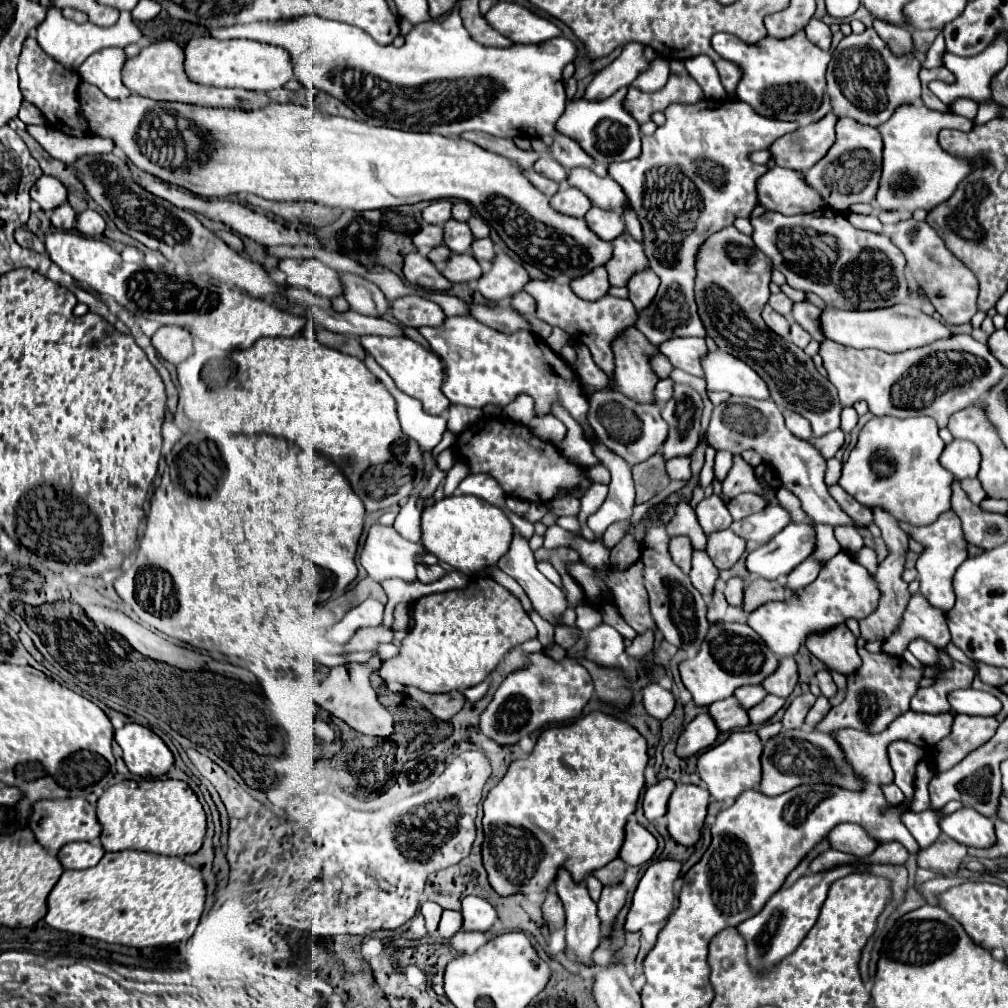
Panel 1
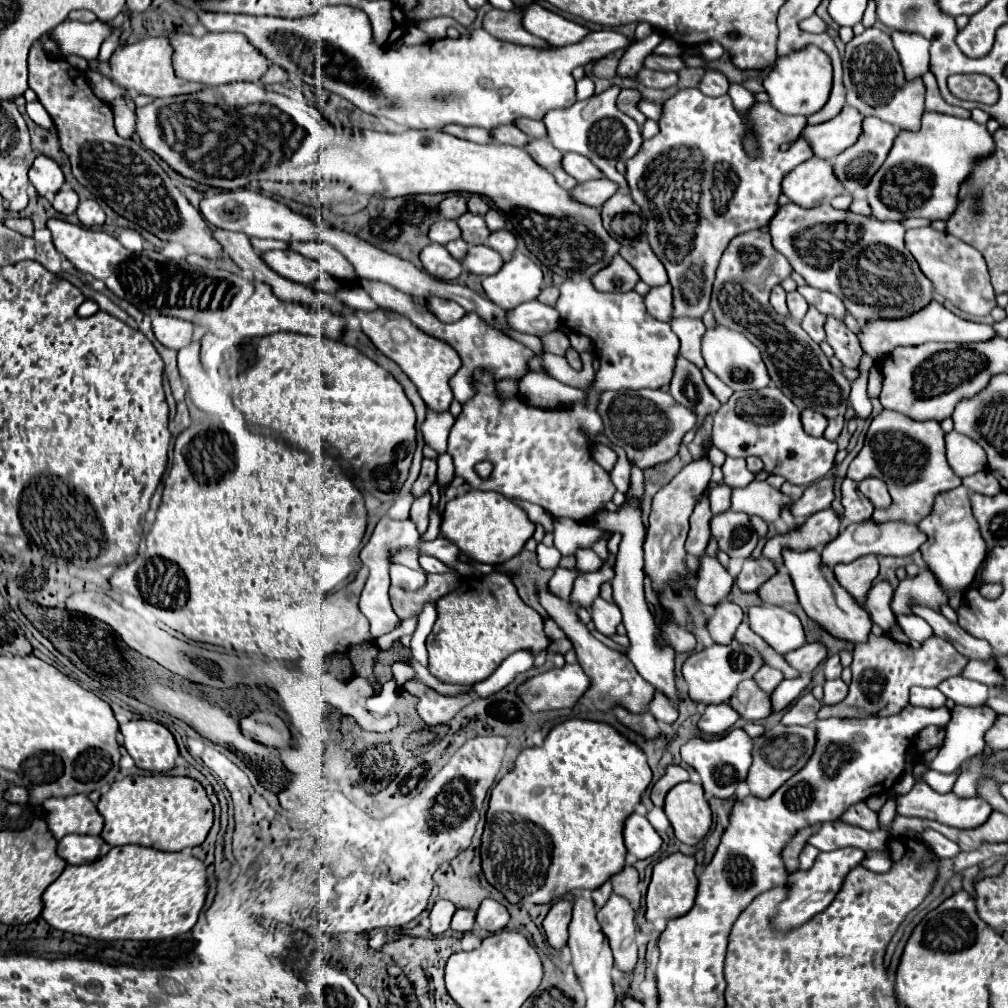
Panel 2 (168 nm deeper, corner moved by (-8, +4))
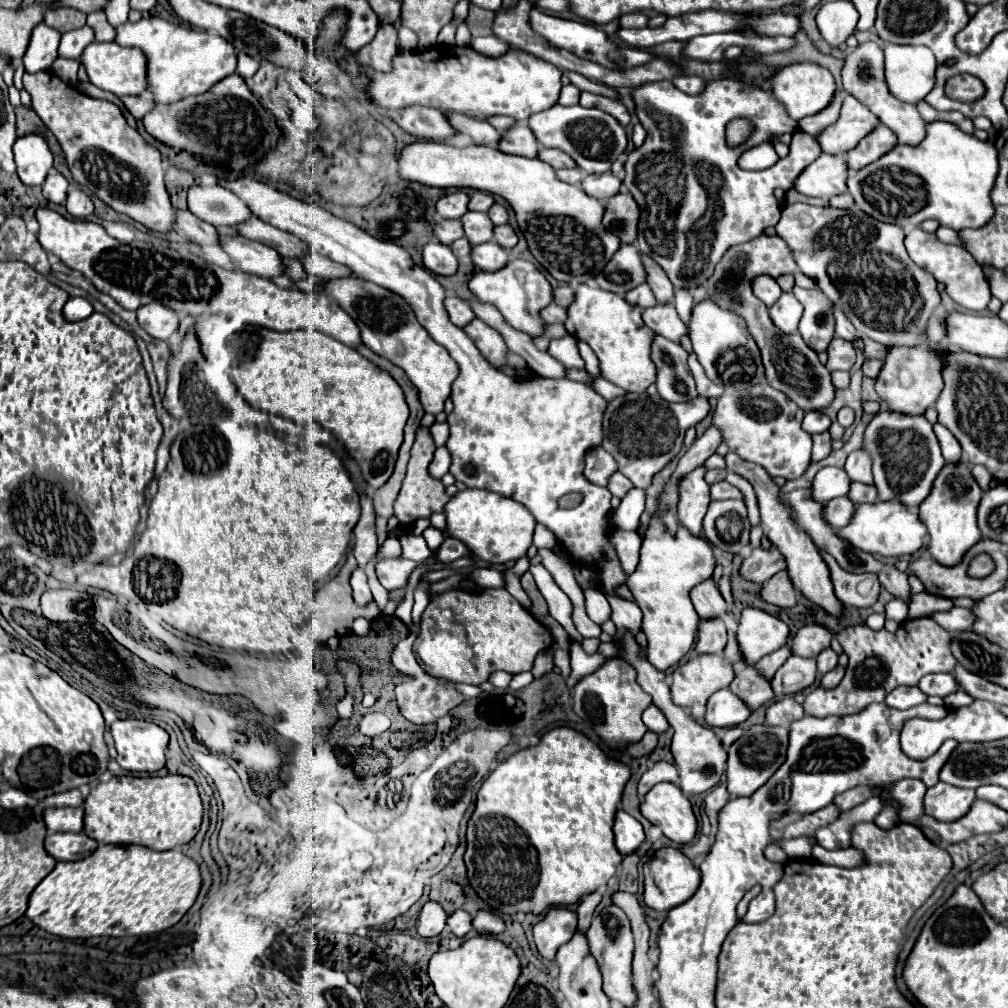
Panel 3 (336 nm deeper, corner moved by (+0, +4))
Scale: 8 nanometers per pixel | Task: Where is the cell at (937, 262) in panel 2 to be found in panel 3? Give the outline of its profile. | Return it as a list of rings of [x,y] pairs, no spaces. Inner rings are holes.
[[[912,227],[910,231],[906,231],[906,249],[910,253],[910,259],[924,269],[926,273],[930,273],[938,283],[944,285],[946,293],[962,307],[970,309],[970,311],[984,311],[992,299],[990,293],[990,285],[986,283],[984,275],[982,275],[982,267],[974,263],[972,255],[960,247],[960,245],[948,245],[936,239],[934,233],[926,233],[920,227]]]

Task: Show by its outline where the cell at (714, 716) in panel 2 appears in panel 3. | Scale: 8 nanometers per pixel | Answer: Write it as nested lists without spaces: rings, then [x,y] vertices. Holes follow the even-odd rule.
[[[720,689],[708,699],[704,719],[710,727],[734,727],[746,721],[748,715],[748,707],[744,707],[744,703],[736,695],[732,695],[732,691]]]

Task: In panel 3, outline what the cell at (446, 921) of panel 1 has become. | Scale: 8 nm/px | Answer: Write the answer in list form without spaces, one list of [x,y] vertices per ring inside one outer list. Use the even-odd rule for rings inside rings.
[[[458,909],[448,917],[448,929],[456,935],[456,937],[464,937],[470,929],[472,929],[472,915]]]

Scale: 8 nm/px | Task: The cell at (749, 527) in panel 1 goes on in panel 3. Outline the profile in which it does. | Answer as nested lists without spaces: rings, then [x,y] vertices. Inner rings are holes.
[[[824,467],[816,473],[810,491],[812,491],[812,499],[816,503],[826,503],[828,499],[846,495],[848,487],[850,487],[850,479],[844,469]]]

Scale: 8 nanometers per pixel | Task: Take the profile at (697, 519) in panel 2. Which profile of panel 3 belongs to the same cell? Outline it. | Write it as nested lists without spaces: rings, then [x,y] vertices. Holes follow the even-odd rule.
[[[704,467],[692,471],[680,481],[680,503],[678,503],[678,521],[692,535],[702,535],[702,519],[710,503],[710,487],[704,481]]]

